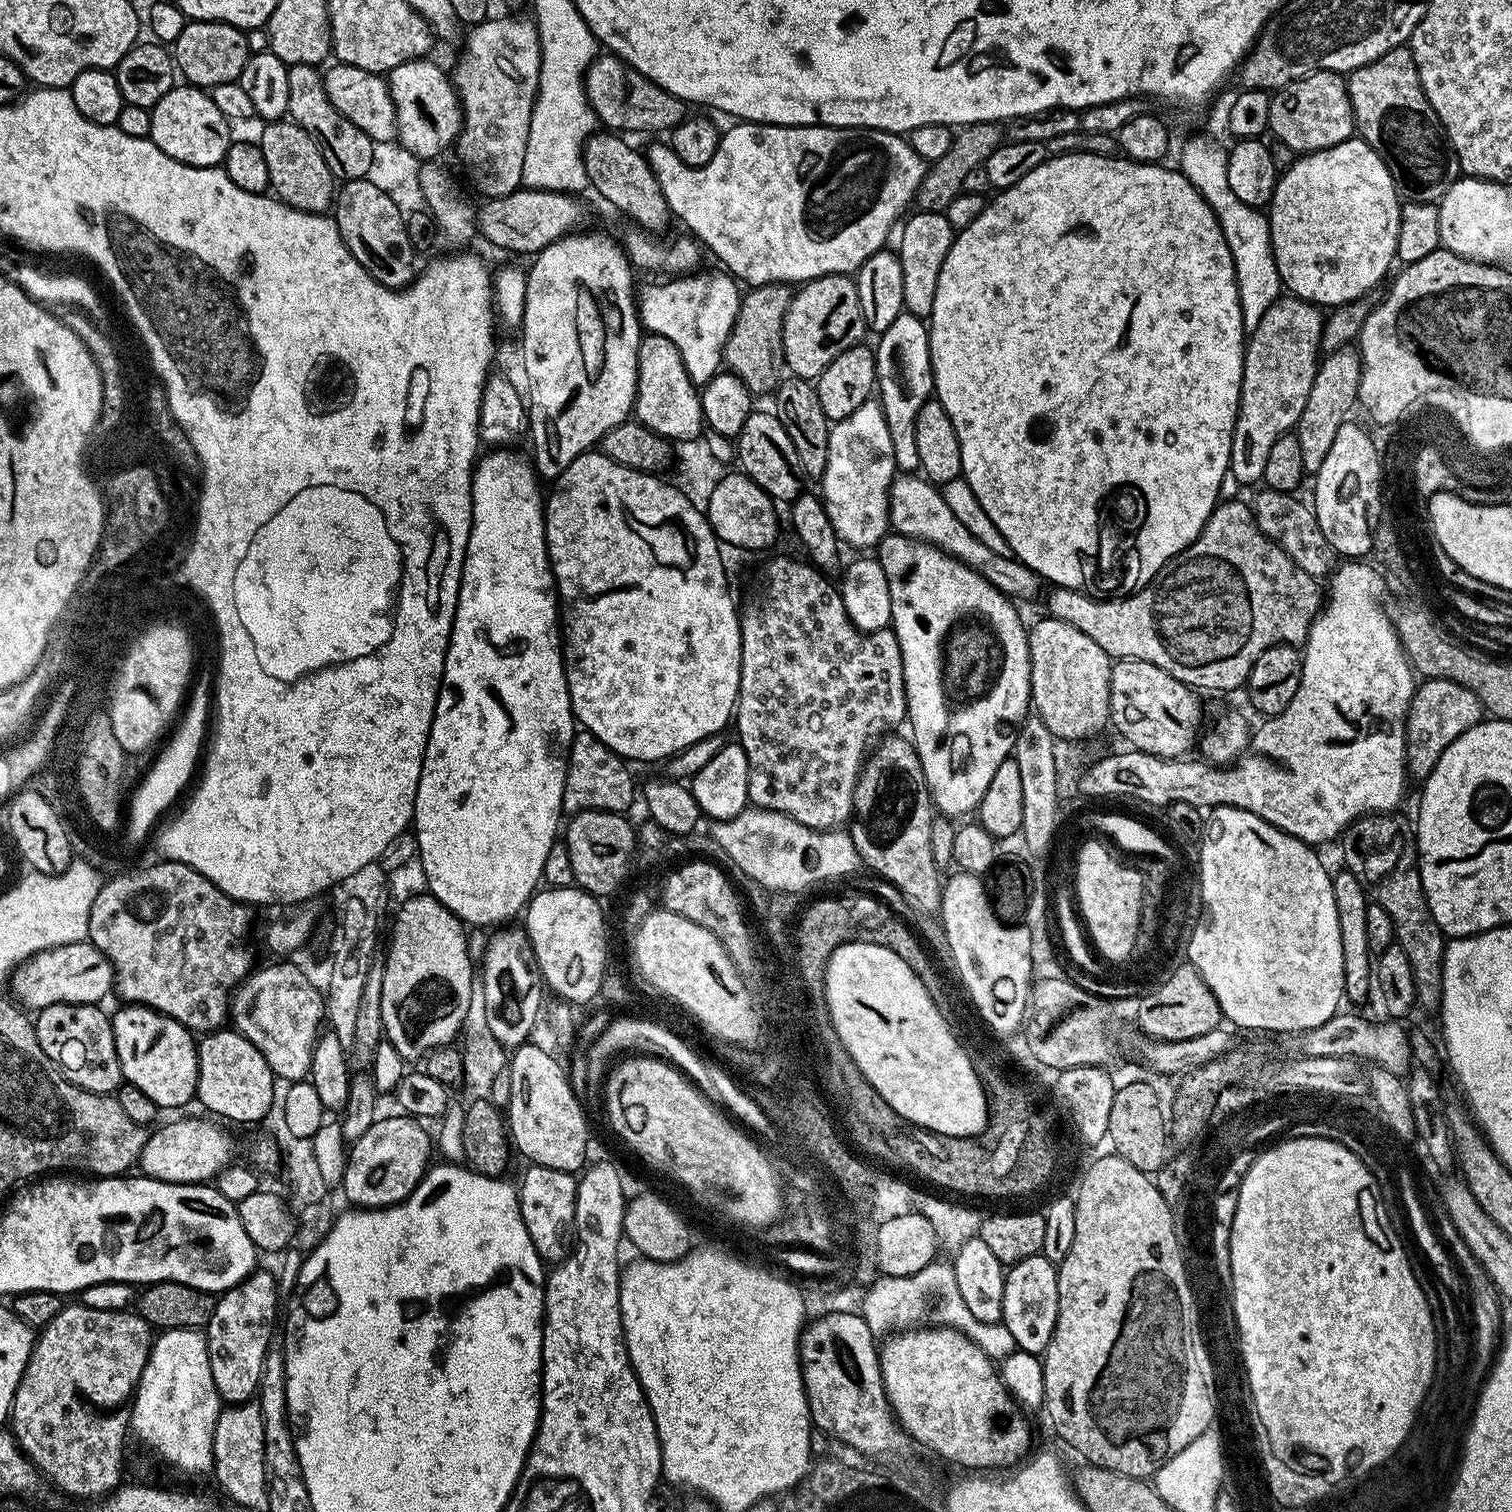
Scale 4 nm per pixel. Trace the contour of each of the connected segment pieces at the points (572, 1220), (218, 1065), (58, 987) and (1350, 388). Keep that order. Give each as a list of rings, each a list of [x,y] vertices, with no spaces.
[[[541,1164],[528,1166],[524,1172],[524,1181],[519,1181],[520,1213],[540,1259],[545,1262],[563,1262],[570,1255],[576,1226],[577,1183],[577,1177],[573,1173],[554,1170]]]
[[[236,1030],[226,1033],[210,1032],[199,1041],[198,1100],[213,1112],[213,1117],[225,1116],[236,1124],[252,1124],[271,1110],[278,1080],[273,1076],[266,1058],[262,1058],[260,1051],[244,1035]]]
[[[91,942],[63,944],[57,948],[48,948],[45,952],[37,952],[36,955],[24,961],[11,973],[10,982],[11,988],[16,990],[17,997],[15,996],[15,999],[28,1010],[39,1010],[55,1004],[90,1004],[96,1006],[101,1003],[100,999],[107,992],[113,991],[114,969],[111,962]]]
[[[1351,347],[1327,353],[1318,365],[1314,386],[1310,386],[1306,406],[1302,406],[1300,421],[1294,429],[1298,446],[1302,446],[1302,466],[1305,473],[1314,474],[1320,469],[1322,462],[1326,462],[1326,454],[1330,454],[1330,446],[1333,445],[1338,430],[1349,419],[1348,411],[1357,407],[1359,395],[1360,362],[1357,353]]]

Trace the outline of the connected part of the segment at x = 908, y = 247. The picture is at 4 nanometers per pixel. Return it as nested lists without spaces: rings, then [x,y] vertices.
[[[916,210],[903,221],[903,224],[899,229],[901,232],[898,255],[902,262],[904,311],[927,318],[934,310],[934,290],[938,290],[938,274],[942,274],[942,262],[946,262],[946,254],[954,239],[954,230],[943,212]]]

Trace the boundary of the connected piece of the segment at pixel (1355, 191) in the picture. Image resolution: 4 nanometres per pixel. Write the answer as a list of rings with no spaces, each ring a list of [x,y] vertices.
[[[1349,138],[1337,144],[1335,148],[1327,148],[1321,152],[1309,152],[1297,158],[1289,169],[1281,171],[1276,181],[1276,189],[1272,195],[1272,203],[1267,209],[1268,225],[1272,235],[1272,249],[1274,250],[1274,262],[1278,266],[1281,285],[1291,295],[1308,300],[1317,306],[1335,306],[1337,304],[1349,304],[1351,300],[1359,300],[1367,297],[1368,291],[1375,284],[1384,280],[1388,271],[1393,271],[1392,264],[1396,260],[1396,247],[1398,246],[1398,230],[1400,229],[1400,209],[1402,197],[1396,191],[1396,179],[1390,174],[1386,162],[1367,142],[1359,138]]]

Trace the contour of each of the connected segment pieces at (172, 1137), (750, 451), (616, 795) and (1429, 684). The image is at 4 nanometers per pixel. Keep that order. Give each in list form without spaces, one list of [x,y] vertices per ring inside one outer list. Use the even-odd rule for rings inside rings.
[[[178,1120],[165,1128],[157,1127],[157,1132],[153,1131],[149,1135],[146,1146],[142,1146],[142,1154],[138,1161],[139,1171],[151,1180],[161,1180],[167,1184],[202,1184],[219,1176],[223,1168],[233,1163],[232,1140],[218,1125],[211,1124],[216,1122],[208,1120]]]
[[[754,410],[746,418],[746,426],[742,426],[739,436],[735,437],[736,456],[740,459],[739,467],[745,476],[759,486],[773,501],[791,502],[800,497],[802,491],[802,473],[798,462],[798,450],[794,450],[794,442],[790,442],[790,434],[786,434],[786,426],[771,411]]]
[[[583,730],[572,737],[568,754],[566,782],[562,790],[562,809],[565,813],[577,812],[619,812],[627,813],[632,804],[632,795],[637,795],[637,785],[632,785],[632,772],[623,756],[610,750],[594,734]]]
[[[1425,679],[1412,696],[1404,726],[1404,737],[1408,743],[1408,776],[1417,782],[1427,780],[1444,751],[1481,720],[1480,699],[1469,688],[1452,680]]]

